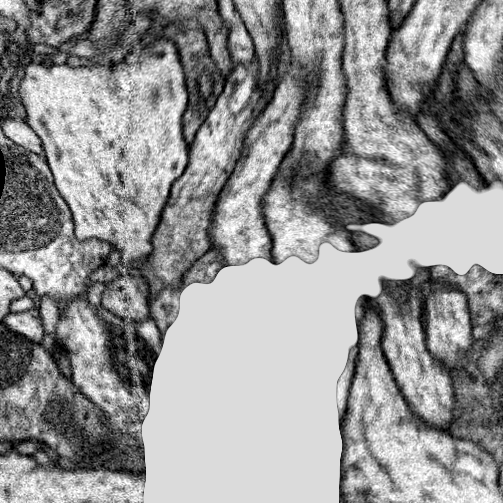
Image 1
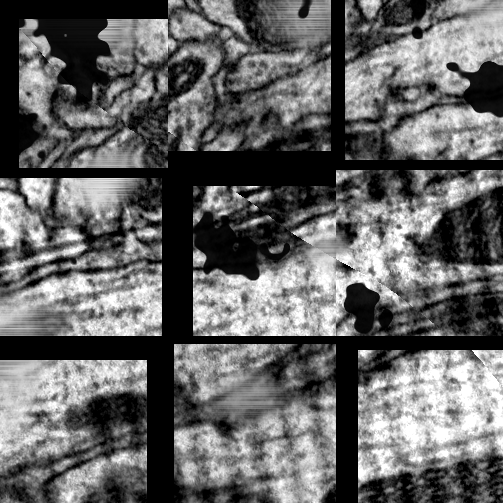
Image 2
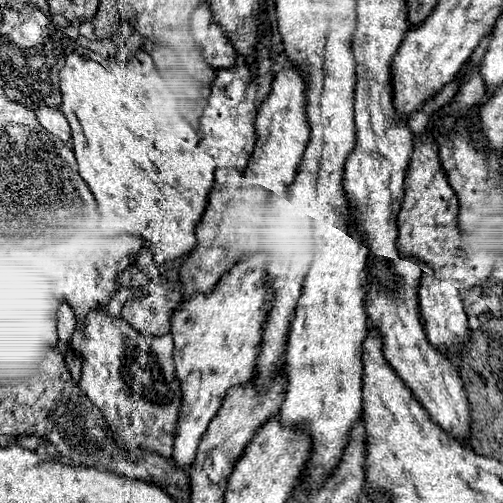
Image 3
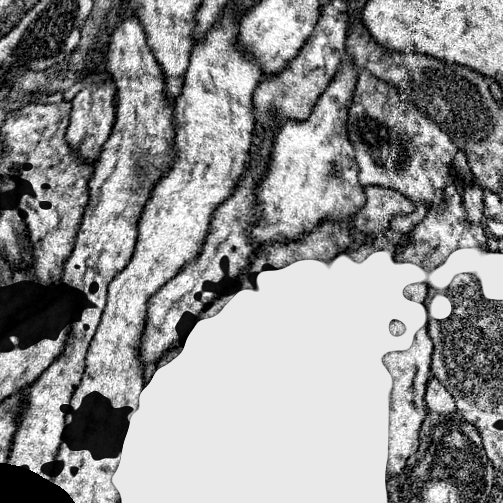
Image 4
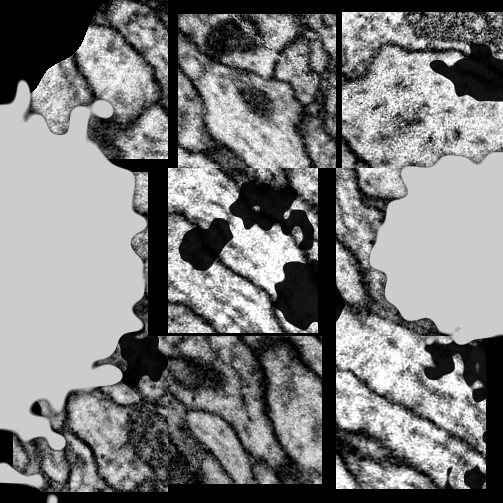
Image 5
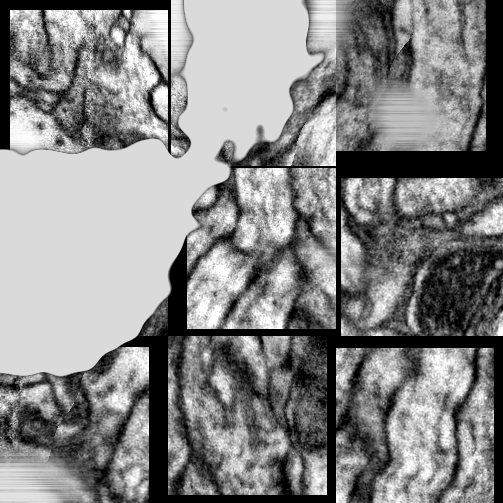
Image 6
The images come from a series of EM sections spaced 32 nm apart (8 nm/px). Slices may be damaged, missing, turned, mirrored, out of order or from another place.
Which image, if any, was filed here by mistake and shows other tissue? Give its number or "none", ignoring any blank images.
2

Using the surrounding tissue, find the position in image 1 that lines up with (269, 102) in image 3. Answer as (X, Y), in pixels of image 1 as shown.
(264, 112)

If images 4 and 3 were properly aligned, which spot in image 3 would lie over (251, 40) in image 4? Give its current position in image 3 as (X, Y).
(299, 434)

